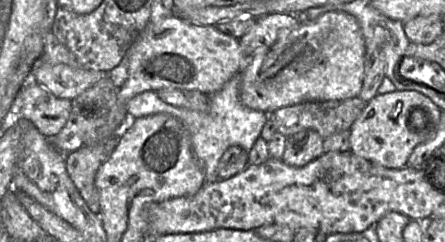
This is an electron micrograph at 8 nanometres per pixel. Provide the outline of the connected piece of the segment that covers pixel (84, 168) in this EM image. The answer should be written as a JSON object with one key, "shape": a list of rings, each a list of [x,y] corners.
{"shape":[[[112,136],[100,143],[83,146],[65,154],[67,172],[90,210],[99,214],[99,193],[95,177],[99,168],[108,161],[120,137]]]}

